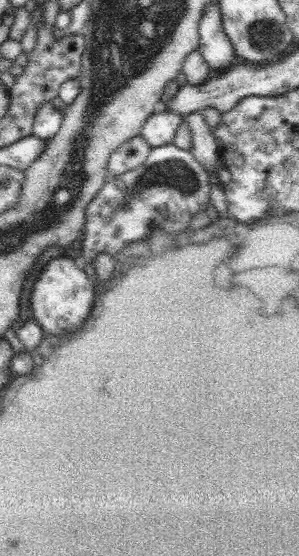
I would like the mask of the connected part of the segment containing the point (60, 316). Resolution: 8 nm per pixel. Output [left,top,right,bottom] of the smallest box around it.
[32,255,98,336]

